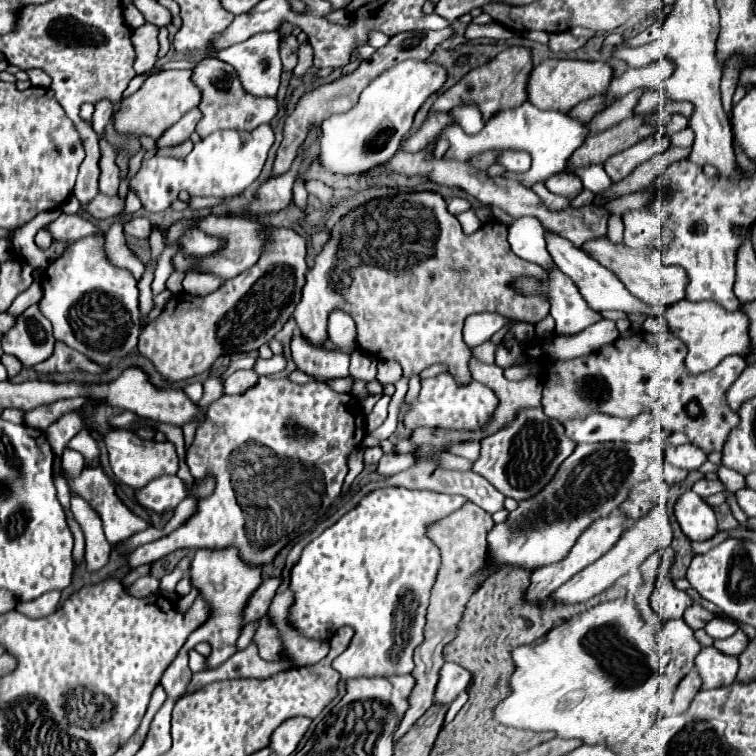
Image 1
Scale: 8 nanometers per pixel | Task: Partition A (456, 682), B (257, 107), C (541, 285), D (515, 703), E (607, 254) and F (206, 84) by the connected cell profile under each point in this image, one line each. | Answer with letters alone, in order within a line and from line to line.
A
B F
C
D
E

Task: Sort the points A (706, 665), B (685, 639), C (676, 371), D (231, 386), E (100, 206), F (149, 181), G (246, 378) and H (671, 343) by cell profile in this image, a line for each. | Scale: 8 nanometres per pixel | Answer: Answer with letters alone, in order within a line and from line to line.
A
B
C H
D G
E
F

